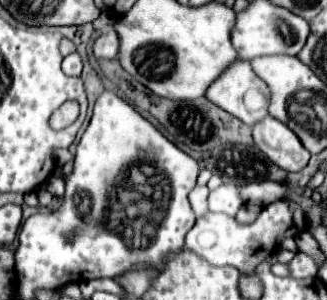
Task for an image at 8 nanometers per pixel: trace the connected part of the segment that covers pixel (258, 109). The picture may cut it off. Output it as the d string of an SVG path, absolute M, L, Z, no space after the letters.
M239 61L239 65L231 65L211 89L207 89L207 99L241 119L249 127L263 121L269 111L271 93L267 83L263 83L247 61Z

